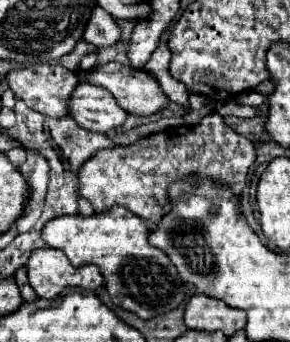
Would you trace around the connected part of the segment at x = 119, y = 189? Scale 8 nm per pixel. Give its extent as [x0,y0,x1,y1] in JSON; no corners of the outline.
[78,113,256,225]

